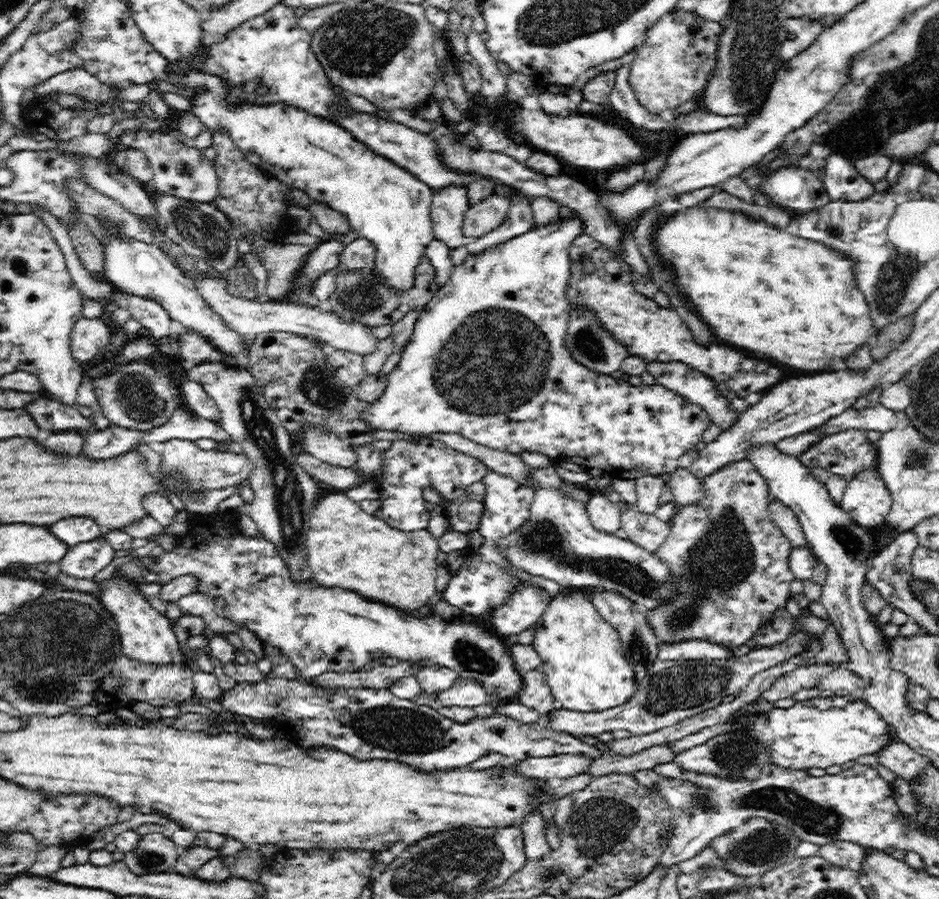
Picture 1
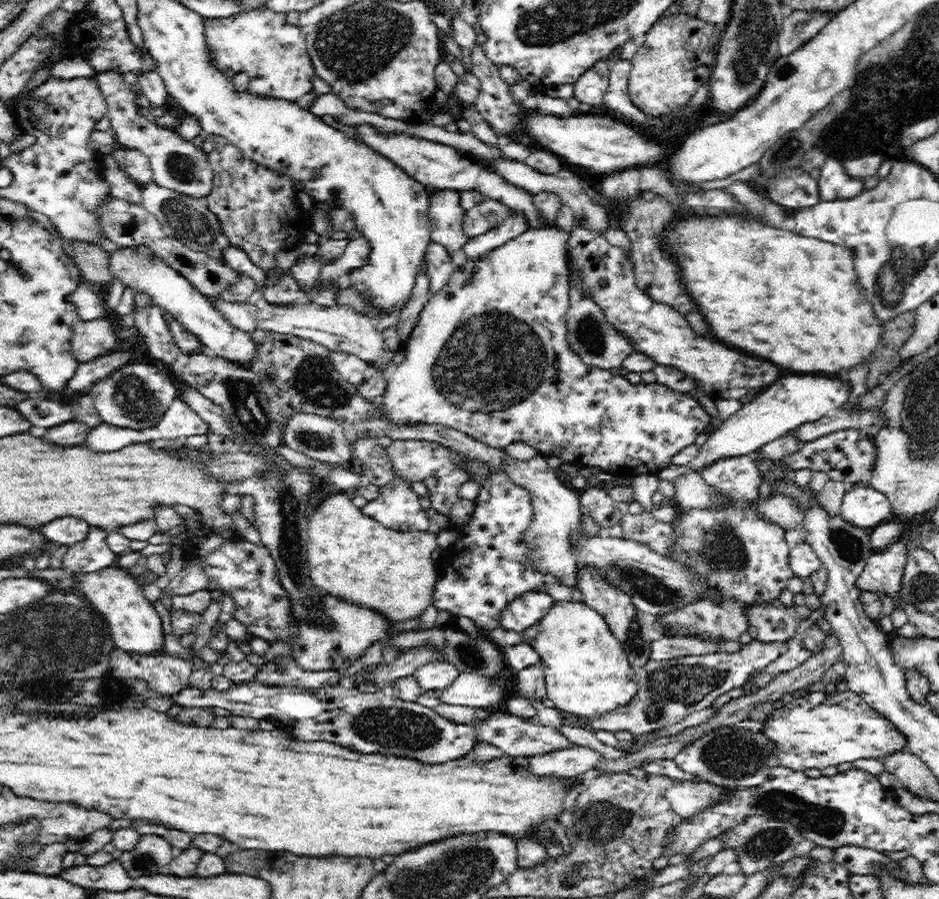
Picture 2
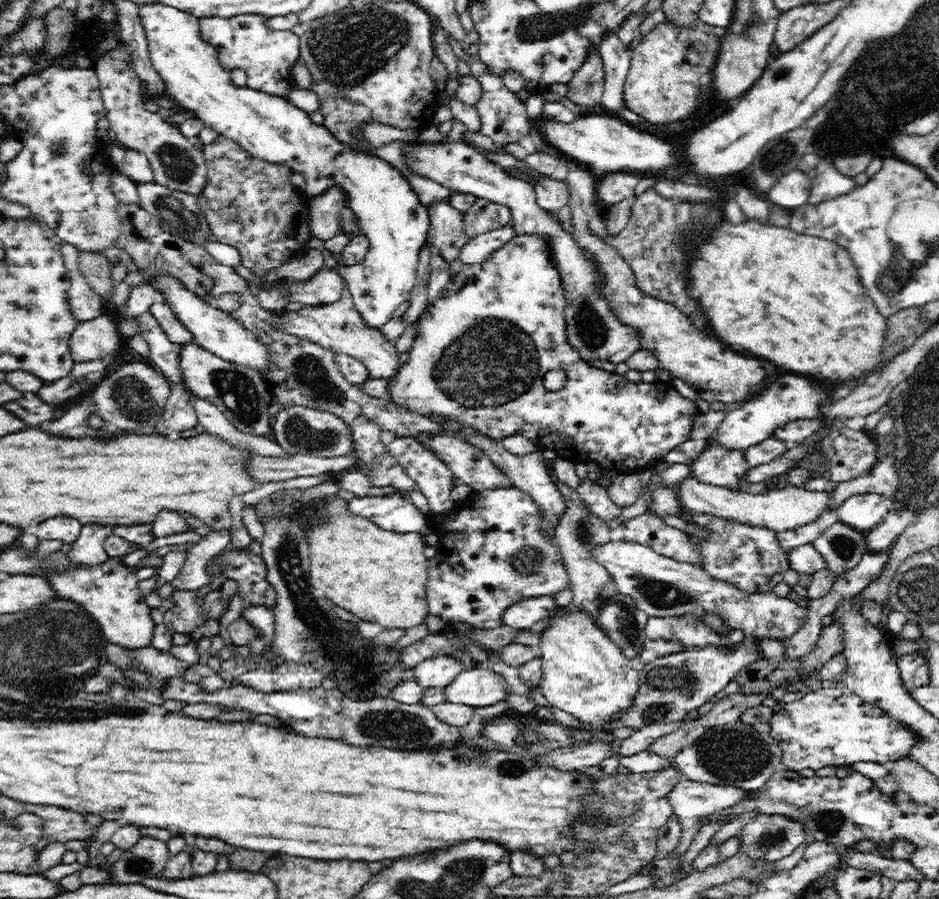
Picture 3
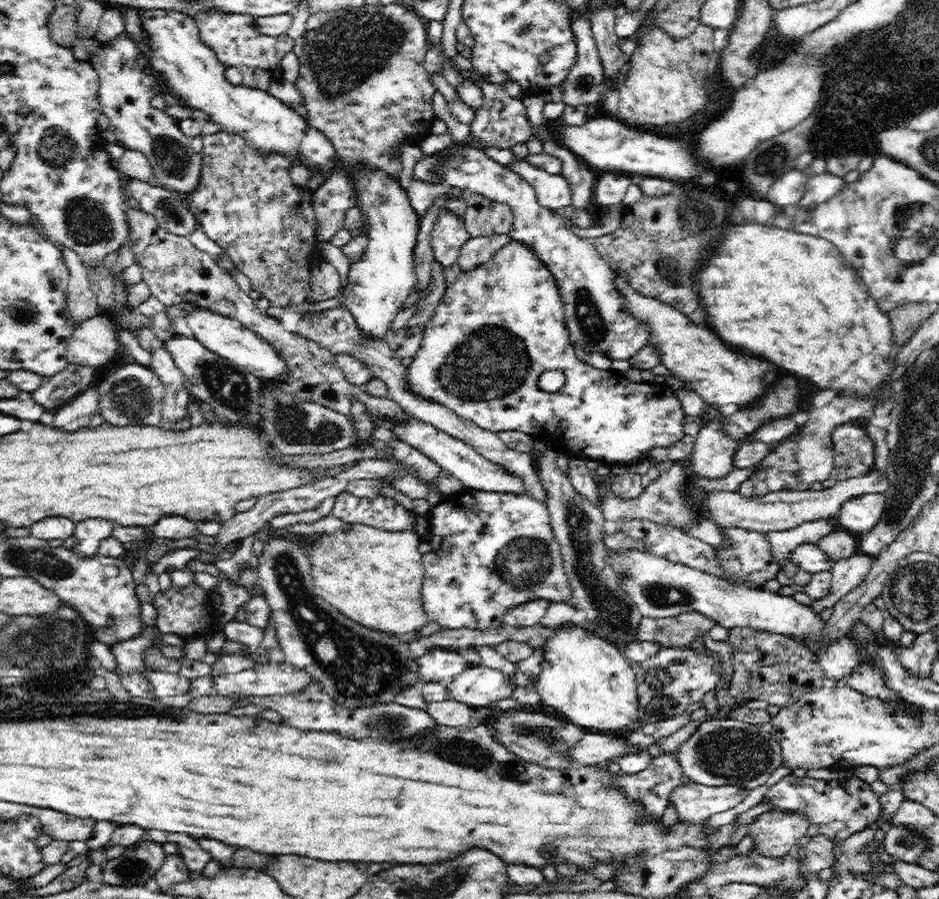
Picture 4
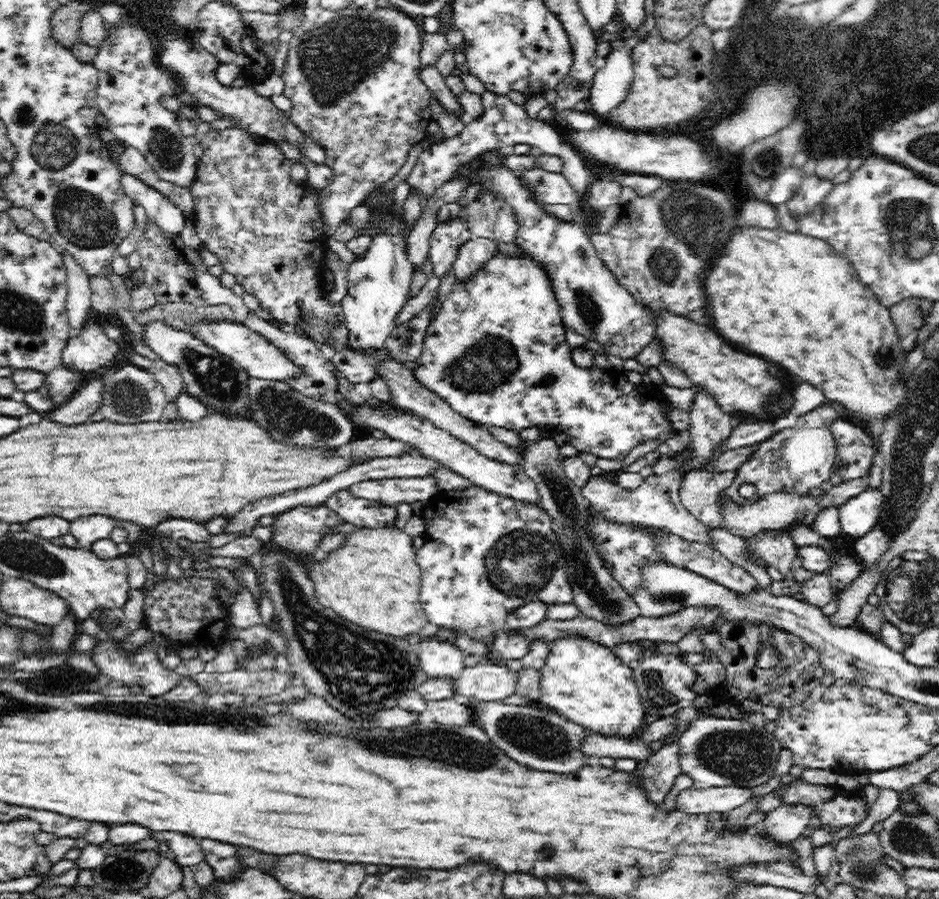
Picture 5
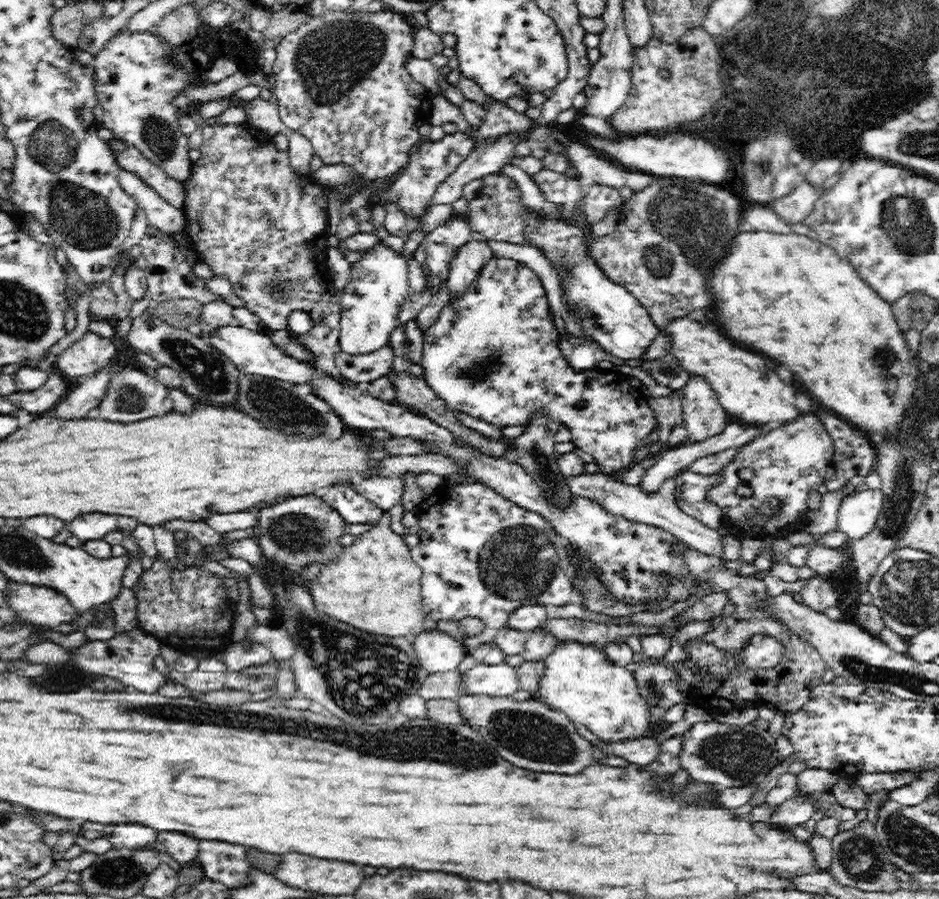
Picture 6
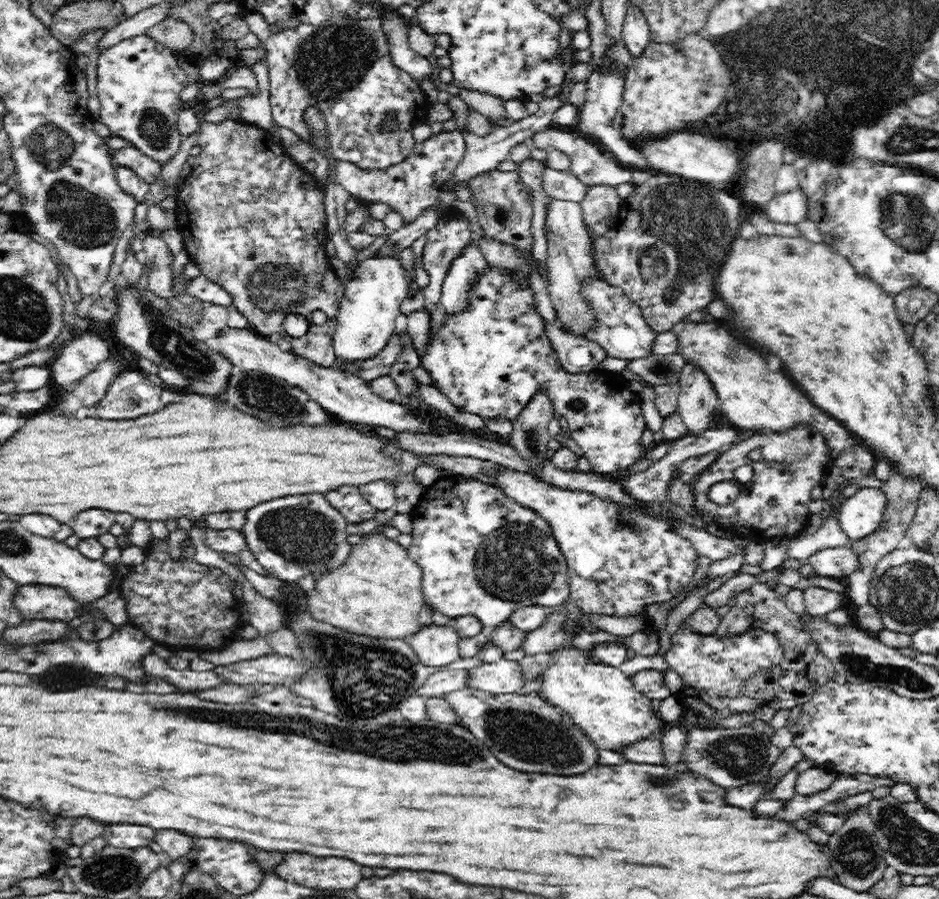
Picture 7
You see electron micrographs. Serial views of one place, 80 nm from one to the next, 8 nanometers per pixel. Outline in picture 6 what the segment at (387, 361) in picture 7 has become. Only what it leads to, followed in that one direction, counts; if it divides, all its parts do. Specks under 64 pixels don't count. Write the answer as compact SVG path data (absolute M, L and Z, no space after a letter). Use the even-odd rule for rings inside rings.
M386 345L368 354L345 354L340 352L337 363L344 366L344 378L358 383L370 383L390 372L394 360L392 345Z

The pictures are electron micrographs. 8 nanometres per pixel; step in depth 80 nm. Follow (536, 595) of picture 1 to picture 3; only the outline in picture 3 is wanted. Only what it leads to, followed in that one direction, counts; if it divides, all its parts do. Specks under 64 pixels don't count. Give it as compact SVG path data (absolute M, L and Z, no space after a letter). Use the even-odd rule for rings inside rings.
M534 596L521 600L504 611L502 624L516 630L528 630L530 626L550 615L556 608L554 597Z

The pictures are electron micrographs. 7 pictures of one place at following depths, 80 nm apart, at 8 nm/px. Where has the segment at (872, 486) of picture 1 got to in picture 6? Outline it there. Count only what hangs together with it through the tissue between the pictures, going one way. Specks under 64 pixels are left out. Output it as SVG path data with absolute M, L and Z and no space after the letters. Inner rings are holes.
M880 489L846 495L838 511L837 528L850 540L864 538L876 526L883 504L884 493Z

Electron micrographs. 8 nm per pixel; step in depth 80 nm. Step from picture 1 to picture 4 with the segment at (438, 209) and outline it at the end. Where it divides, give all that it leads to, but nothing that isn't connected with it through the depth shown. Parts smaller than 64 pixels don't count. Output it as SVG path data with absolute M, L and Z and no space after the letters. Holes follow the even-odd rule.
M446 208L440 209L436 225L433 226L431 245L435 262L446 270L457 262L460 248L470 240L470 234L464 227L462 216Z

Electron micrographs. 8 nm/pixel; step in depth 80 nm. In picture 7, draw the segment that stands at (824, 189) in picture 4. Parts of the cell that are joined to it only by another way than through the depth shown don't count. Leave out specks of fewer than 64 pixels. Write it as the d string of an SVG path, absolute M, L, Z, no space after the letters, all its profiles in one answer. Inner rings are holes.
M797 187L794 191L777 193L763 211L766 212L768 221L797 226L807 219L808 206L808 194L804 194L802 189Z

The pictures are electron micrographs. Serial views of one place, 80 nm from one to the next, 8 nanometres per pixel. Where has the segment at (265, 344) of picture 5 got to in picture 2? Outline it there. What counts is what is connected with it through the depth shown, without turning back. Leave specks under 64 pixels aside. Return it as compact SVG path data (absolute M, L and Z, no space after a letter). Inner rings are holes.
M128 246L110 254L110 274L122 280L126 286L130 286L129 290L150 294L156 305L172 315L172 318L176 319L184 329L198 337L206 356L218 356L229 361L238 360L238 362L254 360L252 358L255 358L258 352L254 334L243 332L232 326L187 278L168 267L166 261L158 258L156 253L152 253L147 246Z

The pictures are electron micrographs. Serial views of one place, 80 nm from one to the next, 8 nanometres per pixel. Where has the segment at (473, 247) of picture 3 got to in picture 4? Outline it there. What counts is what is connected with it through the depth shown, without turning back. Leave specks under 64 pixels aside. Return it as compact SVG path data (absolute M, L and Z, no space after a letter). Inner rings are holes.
M494 233L489 236L477 238L471 237L470 240L460 248L457 263L461 271L469 272L470 269L476 269L482 264L492 260L497 250L500 250L511 241L511 236L504 235L503 233Z

